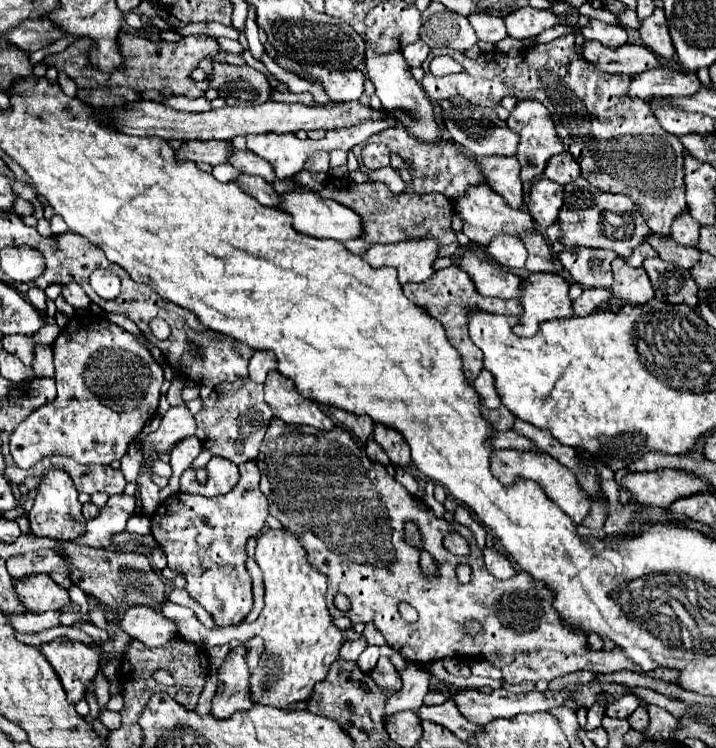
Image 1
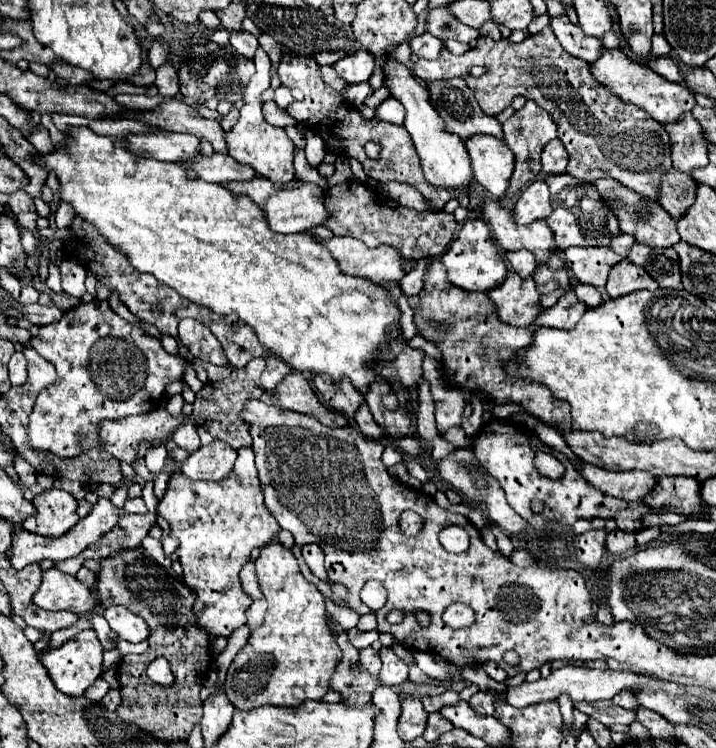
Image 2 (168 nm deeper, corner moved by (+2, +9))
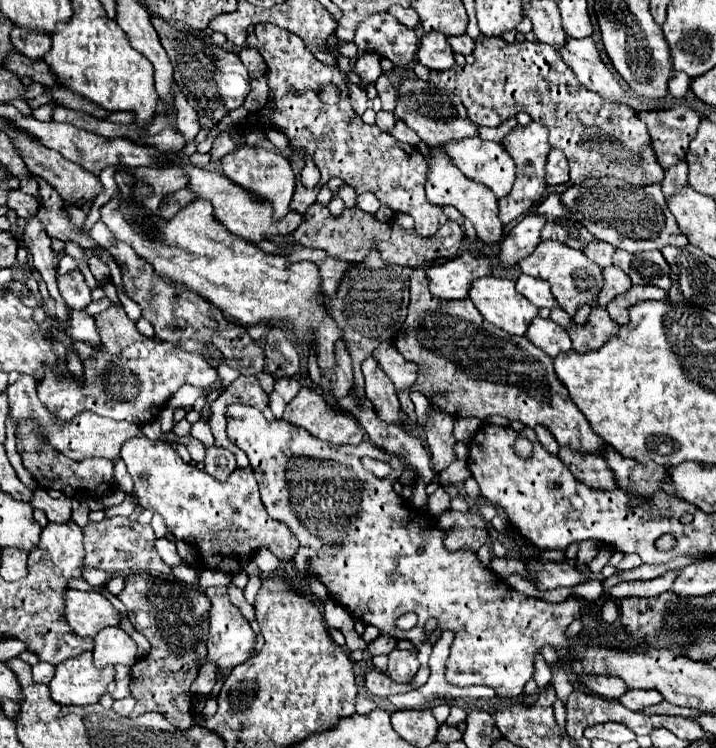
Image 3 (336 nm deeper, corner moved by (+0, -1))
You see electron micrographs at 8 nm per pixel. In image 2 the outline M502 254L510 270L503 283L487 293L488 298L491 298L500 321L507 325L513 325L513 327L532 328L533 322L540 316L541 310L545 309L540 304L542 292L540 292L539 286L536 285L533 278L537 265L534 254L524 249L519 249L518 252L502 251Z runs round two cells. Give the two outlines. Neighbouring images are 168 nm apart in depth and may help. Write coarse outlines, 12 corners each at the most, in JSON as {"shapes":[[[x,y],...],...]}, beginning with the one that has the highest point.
{"shapes":[[[528,250],[502,251],[508,268],[524,280],[533,277],[537,265]],[[509,270],[487,293],[500,321],[532,328],[545,309],[533,277]]]}

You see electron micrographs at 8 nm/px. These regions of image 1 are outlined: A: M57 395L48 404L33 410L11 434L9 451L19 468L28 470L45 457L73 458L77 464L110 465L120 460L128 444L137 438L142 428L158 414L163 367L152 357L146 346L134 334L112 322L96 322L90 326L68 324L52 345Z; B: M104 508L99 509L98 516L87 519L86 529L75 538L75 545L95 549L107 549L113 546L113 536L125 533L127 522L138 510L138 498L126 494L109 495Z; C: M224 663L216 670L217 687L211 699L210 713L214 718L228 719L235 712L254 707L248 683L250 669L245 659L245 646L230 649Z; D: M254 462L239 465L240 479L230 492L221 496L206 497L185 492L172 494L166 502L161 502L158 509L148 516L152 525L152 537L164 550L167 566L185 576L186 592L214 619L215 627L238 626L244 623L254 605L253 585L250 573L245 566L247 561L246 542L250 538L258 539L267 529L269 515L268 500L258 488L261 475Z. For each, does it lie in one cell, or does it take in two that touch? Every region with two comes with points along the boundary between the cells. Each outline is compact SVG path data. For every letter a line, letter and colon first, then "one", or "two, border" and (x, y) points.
A: one
B: one
C: one
D: one

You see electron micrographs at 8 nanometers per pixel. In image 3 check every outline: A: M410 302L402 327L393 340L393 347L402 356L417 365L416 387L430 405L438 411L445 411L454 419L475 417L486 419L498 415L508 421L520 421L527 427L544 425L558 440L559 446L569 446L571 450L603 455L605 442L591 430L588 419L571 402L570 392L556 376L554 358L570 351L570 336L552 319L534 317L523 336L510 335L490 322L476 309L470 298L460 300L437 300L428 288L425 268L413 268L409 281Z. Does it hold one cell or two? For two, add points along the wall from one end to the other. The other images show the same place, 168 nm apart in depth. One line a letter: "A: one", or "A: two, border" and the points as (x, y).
A: two, border (523, 336), (538, 347), (552, 360)

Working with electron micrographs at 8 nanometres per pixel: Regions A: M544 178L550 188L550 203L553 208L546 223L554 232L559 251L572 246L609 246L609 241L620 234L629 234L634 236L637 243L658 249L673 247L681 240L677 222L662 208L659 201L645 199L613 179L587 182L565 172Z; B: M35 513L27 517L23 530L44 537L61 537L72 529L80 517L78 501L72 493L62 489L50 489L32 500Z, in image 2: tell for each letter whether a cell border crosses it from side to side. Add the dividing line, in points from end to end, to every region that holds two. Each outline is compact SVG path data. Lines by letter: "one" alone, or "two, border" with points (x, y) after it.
A: two, border (594, 182), (596, 190), (607, 202), (607, 206), (617, 218), (619, 229), (622, 233)
B: one

